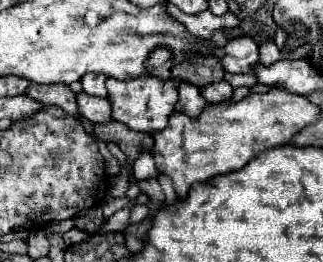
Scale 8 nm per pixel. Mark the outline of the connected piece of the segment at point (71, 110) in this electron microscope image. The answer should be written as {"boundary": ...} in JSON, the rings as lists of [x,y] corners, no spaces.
{"boundary":[[[30,83],[26,95],[40,105],[56,105],[64,109],[68,115],[78,115],[78,107],[74,105],[74,91],[68,85],[40,85]]]}

